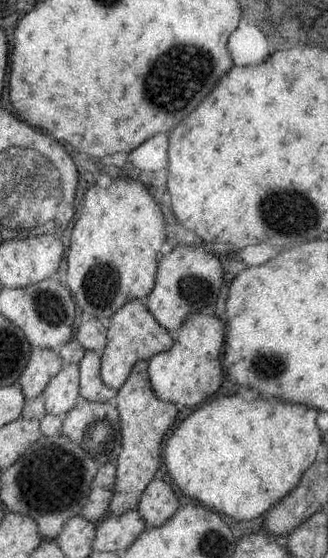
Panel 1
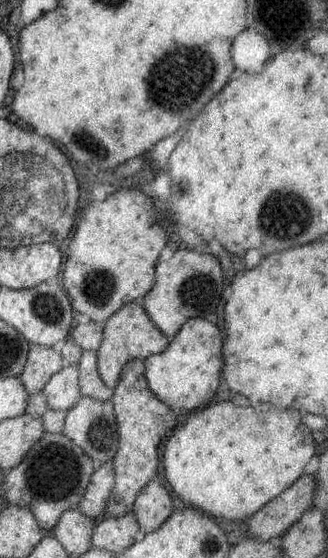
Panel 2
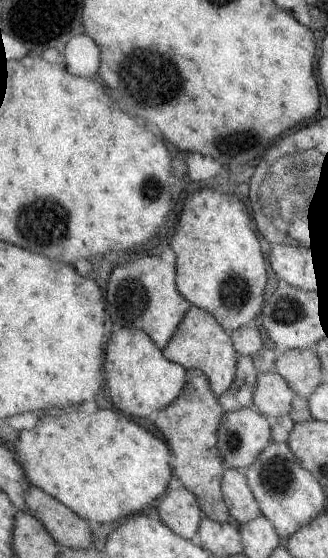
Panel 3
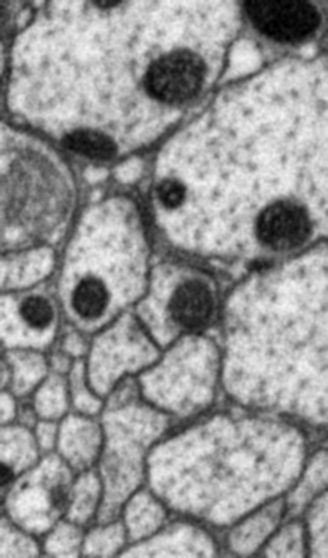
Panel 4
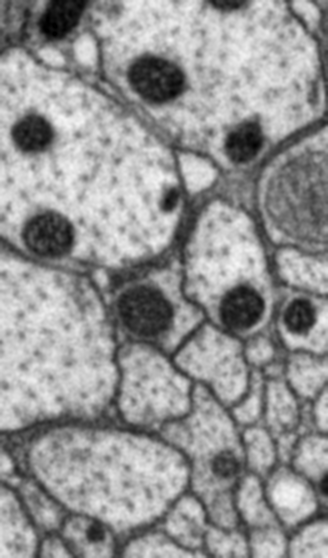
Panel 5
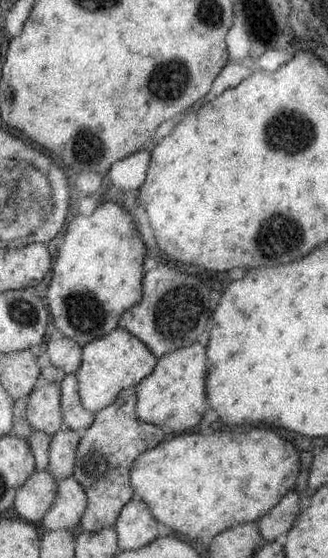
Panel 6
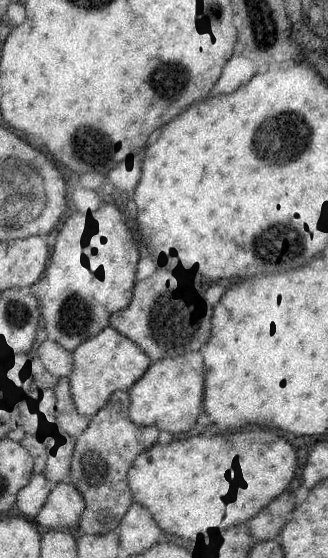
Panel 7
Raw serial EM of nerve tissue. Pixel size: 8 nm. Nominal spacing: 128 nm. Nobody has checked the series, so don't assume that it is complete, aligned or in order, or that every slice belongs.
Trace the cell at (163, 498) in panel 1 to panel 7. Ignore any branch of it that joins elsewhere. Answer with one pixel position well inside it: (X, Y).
(138, 533)

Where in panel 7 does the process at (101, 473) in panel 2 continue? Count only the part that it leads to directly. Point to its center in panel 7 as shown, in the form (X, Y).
(65, 505)

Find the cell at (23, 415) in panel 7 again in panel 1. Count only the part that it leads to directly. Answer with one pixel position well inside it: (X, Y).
(61, 394)

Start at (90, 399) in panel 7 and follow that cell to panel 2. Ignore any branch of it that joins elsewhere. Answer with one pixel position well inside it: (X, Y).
(127, 335)

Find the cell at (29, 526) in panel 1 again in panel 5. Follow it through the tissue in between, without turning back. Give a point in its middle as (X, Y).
(314, 547)

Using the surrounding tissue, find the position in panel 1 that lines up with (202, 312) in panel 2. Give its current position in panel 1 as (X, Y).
(200, 312)

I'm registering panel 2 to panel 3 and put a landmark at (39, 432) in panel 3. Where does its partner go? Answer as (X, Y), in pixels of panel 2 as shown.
(287, 431)

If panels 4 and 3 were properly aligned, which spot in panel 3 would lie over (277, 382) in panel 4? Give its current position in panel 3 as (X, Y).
(50, 382)

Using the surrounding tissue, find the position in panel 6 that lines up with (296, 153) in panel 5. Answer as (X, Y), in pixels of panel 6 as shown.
(31, 155)

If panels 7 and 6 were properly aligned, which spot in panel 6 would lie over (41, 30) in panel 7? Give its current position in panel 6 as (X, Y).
(41, 33)

